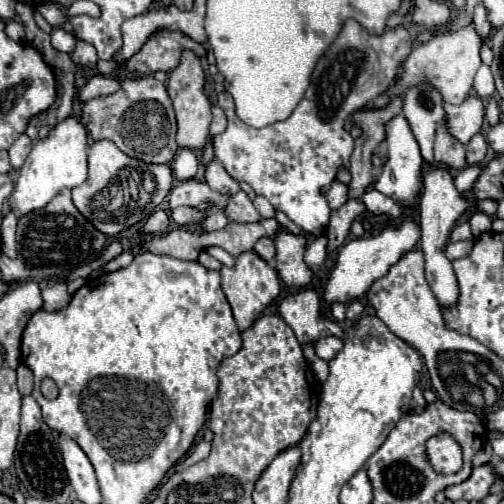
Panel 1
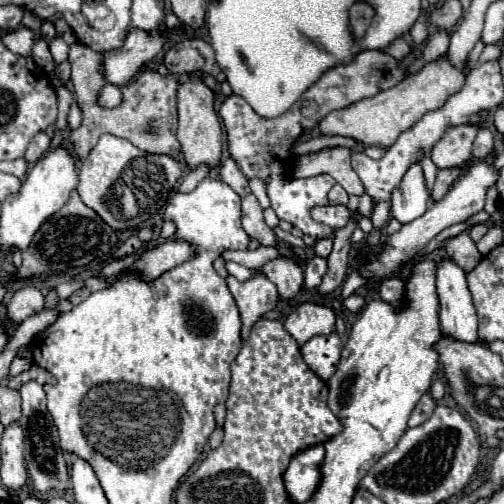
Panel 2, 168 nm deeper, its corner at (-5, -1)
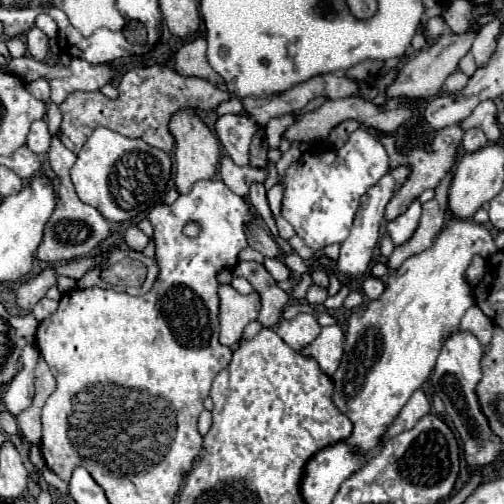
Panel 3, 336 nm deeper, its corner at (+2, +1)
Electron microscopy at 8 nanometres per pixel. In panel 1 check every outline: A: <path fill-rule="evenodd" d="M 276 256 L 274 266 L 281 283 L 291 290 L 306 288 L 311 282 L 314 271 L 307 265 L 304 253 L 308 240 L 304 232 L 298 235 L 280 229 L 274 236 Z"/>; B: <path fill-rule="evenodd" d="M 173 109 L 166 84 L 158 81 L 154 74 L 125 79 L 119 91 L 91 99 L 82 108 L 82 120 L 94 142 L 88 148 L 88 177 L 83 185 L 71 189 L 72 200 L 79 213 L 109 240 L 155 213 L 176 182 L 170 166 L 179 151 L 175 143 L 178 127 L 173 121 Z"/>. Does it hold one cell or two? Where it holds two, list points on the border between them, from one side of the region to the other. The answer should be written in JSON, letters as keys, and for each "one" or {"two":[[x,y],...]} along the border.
{"A":"one","B":{"two":[[94,141],[108,139],[126,154],[135,158],[148,163],[170,164]]}}

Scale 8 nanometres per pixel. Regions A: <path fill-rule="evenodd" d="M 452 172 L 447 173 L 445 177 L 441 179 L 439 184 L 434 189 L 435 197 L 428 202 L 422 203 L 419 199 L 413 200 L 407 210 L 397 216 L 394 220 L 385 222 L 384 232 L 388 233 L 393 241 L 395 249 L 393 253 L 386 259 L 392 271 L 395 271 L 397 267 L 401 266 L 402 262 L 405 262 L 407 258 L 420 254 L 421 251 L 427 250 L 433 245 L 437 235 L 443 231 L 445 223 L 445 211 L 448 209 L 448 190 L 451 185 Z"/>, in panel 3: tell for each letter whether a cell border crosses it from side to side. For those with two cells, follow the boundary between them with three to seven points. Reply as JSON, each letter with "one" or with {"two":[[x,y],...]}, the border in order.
{"A":{"two":[[422,203],[419,221],[414,231],[405,241],[396,246]]}}

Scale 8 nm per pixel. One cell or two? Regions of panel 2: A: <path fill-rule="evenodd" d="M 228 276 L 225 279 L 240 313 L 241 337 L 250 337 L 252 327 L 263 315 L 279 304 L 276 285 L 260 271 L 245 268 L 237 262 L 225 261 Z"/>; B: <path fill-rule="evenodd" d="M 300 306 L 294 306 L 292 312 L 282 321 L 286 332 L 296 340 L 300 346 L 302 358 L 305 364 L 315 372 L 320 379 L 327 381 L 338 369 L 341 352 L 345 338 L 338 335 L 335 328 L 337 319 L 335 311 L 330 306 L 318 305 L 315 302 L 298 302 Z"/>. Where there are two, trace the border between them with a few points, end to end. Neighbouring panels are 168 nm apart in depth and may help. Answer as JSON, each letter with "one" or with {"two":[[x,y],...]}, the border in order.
{"A":{"two":[[255,271],[249,279],[243,281],[238,280],[233,275],[228,275]]},"B":{"two":[[335,331],[327,334],[313,335],[300,347]]}}

